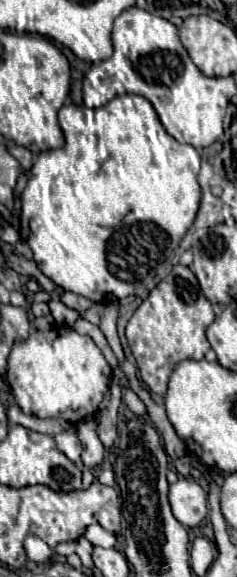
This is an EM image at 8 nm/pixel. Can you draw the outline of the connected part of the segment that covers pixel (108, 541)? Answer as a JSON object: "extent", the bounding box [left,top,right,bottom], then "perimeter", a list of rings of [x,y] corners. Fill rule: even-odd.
{"extent":[85,526,115,548],"perimeter":[[[89,526],[85,538],[93,546],[101,546],[101,548],[113,548],[115,546],[115,536],[113,534],[107,534],[101,526]]]}

